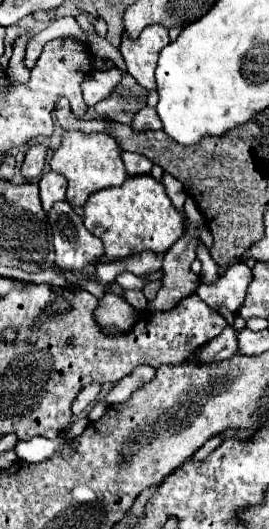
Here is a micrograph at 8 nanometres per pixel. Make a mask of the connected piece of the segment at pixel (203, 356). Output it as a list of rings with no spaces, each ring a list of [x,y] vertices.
[[[227,325],[221,335],[217,335],[213,341],[209,341],[201,349],[197,349],[187,361],[217,363],[217,361],[233,357],[235,351],[237,351],[237,335],[235,335],[235,329]]]

